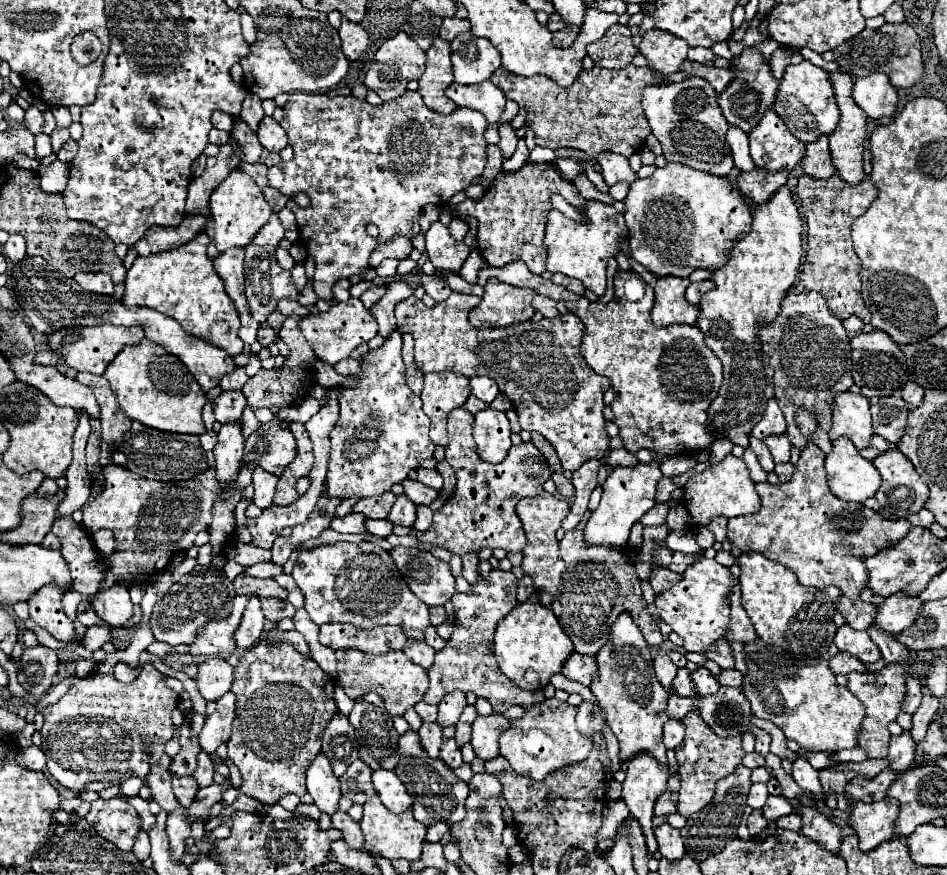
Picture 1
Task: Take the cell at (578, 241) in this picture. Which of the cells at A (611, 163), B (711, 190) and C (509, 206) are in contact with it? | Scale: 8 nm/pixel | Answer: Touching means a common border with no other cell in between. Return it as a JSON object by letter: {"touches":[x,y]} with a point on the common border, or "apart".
{"A":"apart","B":{"touches":[626,225]},"C":{"touches":[544,238]}}

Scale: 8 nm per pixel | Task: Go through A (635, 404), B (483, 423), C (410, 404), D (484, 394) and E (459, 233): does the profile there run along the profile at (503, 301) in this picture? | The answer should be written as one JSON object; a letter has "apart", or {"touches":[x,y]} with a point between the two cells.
{"A":{"touches":[508,284]},"B":"apart","C":"apart","D":"apart","E":"apart"}

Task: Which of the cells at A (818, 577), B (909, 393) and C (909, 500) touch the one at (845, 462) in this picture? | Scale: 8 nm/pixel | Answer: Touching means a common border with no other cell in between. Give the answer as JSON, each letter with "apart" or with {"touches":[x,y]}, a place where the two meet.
{"A":{"touches":[830,489]},"B":"apart","C":{"touches":[880,477]}}

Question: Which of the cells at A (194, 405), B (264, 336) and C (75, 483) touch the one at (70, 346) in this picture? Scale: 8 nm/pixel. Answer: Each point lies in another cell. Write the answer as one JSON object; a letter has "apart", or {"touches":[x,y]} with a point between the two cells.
{"A":{"touches":[120,351]},"B":"apart","C":"apart"}

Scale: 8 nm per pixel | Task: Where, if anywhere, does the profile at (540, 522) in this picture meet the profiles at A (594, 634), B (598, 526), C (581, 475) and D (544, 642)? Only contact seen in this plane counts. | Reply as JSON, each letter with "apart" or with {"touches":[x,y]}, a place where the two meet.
{"A":{"touches":[561,575]},"B":"apart","C":{"touches":[567,513]},"D":{"touches":[541,603]}}

